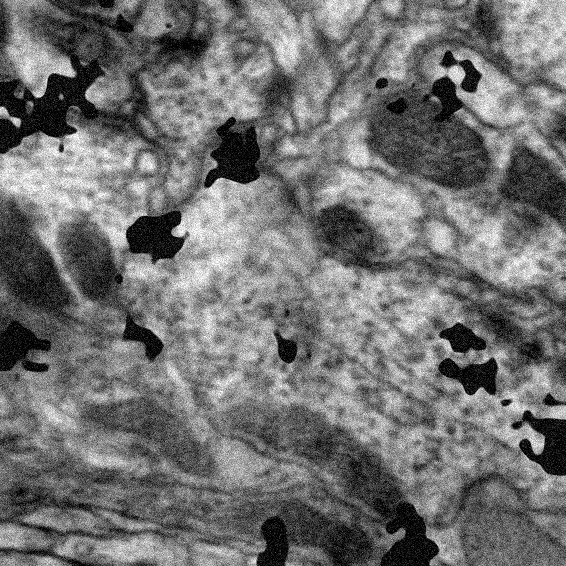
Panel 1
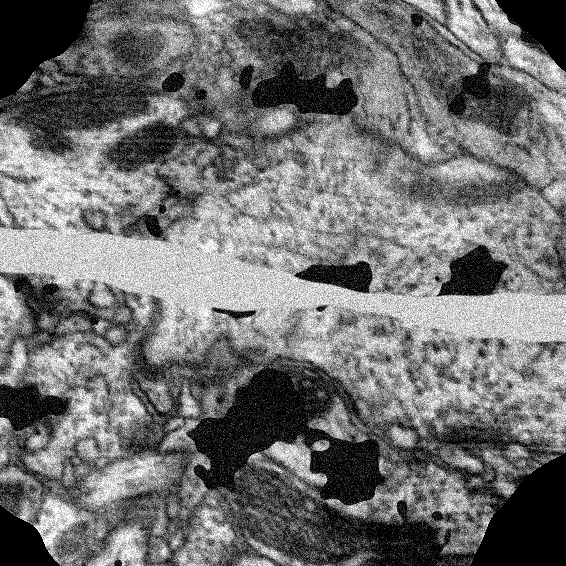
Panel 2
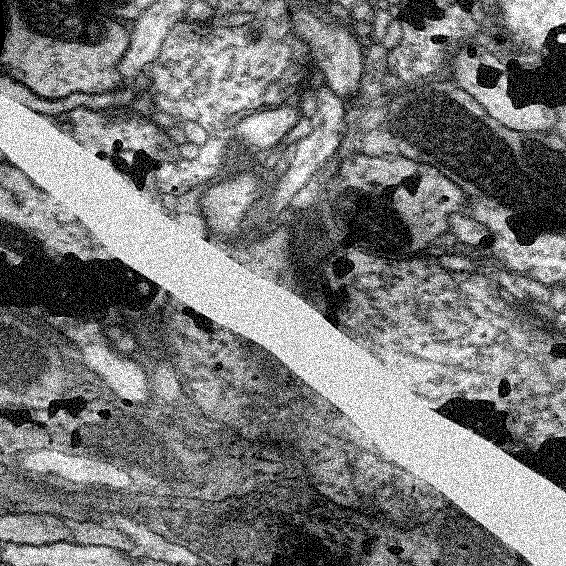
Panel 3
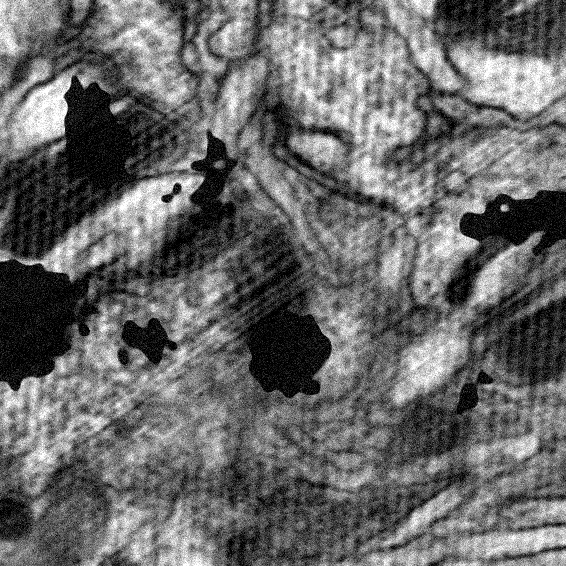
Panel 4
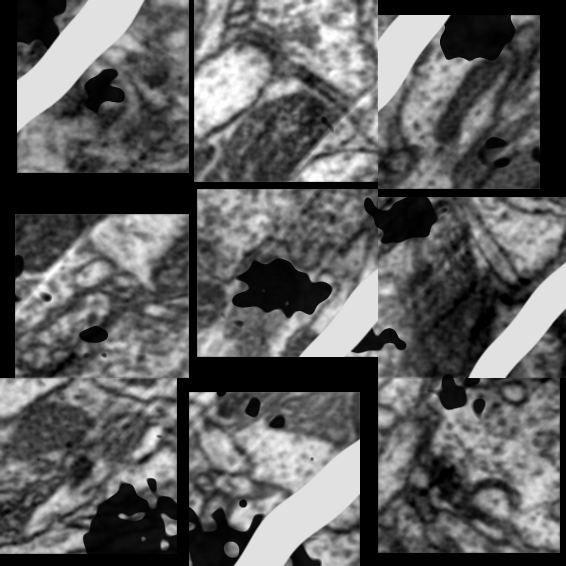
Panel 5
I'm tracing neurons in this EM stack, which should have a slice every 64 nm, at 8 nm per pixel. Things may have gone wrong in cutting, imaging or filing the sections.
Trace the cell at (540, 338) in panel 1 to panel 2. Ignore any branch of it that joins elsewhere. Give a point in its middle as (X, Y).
(512, 451)

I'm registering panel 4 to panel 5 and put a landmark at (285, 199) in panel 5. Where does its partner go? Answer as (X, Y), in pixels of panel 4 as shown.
(99, 418)

